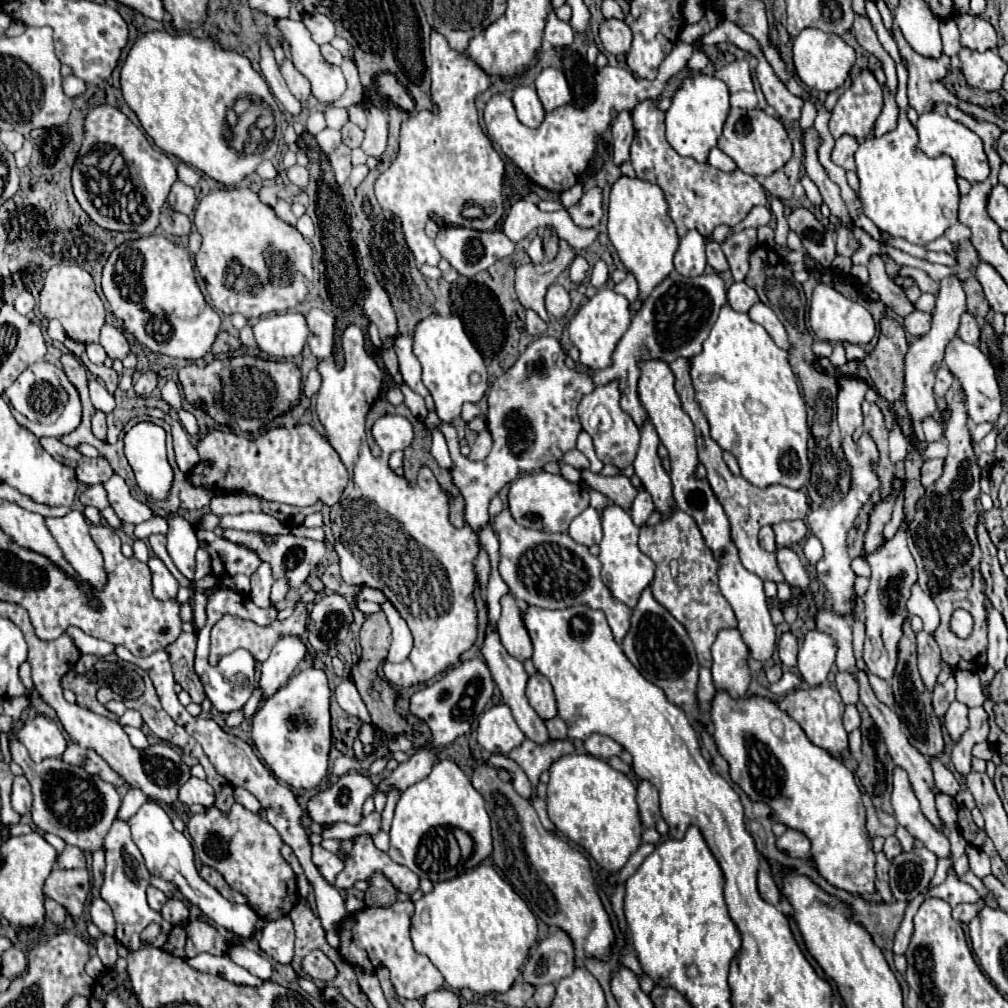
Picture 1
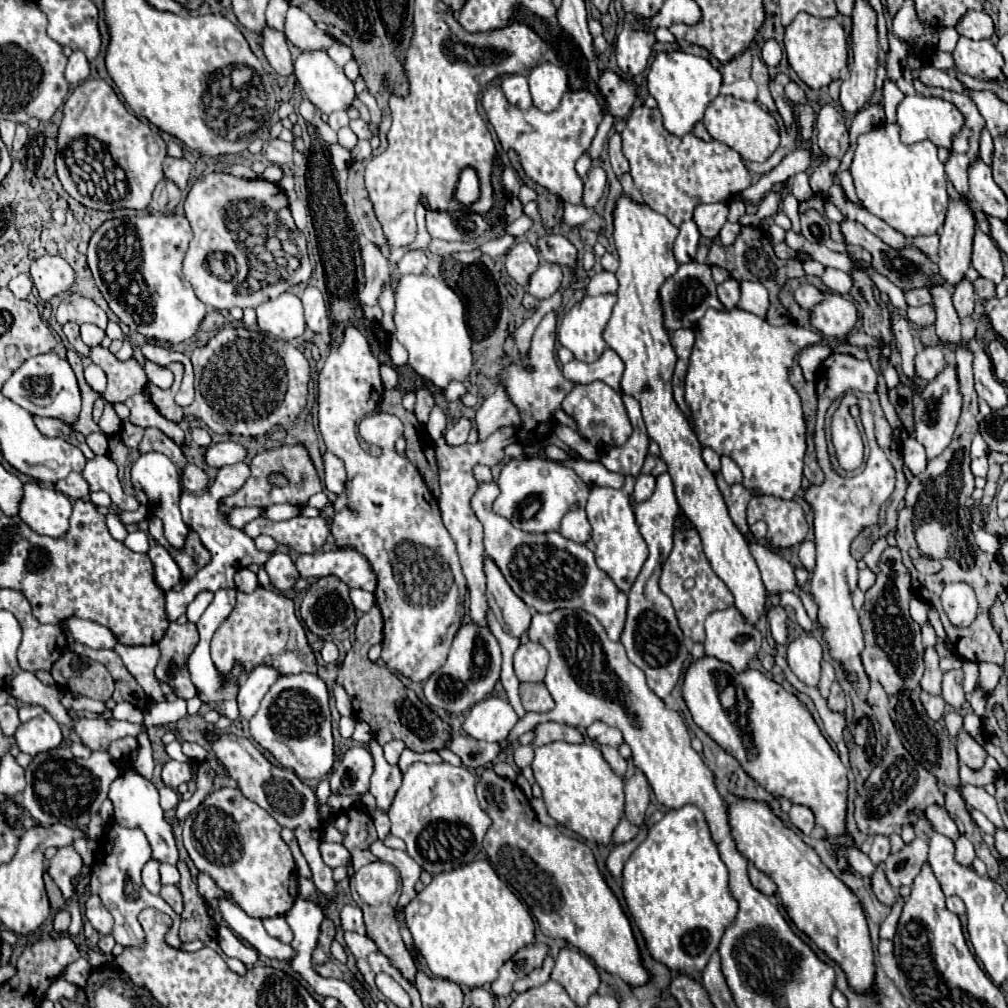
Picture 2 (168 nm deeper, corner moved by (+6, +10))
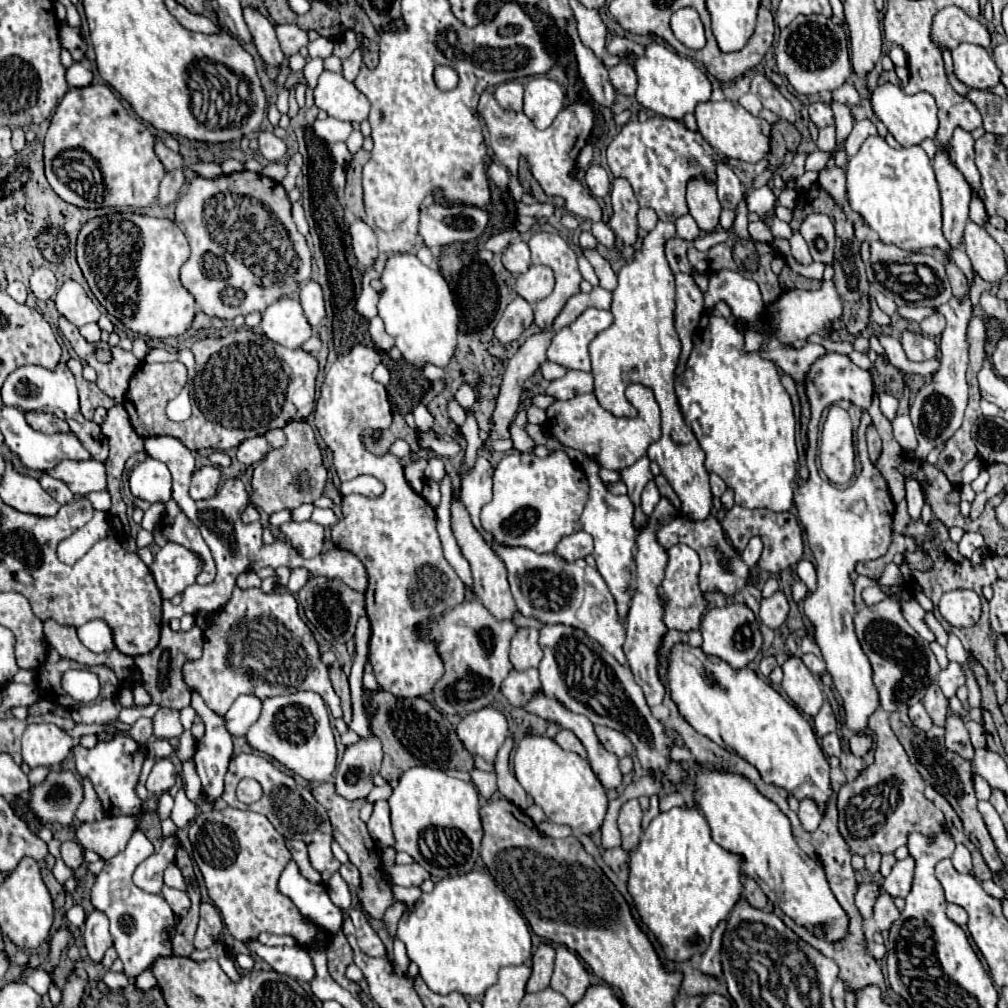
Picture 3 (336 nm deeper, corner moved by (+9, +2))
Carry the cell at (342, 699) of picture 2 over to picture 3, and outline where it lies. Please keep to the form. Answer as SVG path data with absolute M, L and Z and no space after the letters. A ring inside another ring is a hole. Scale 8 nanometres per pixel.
M234 587L230 601L208 615L206 629L204 629L204 649L198 661L186 661L182 667L182 675L186 685L196 691L204 703L218 715L224 715L228 707L236 701L238 695L256 695L258 699L268 699L276 695L290 695L298 691L314 691L318 693L332 715L338 719L342 717L340 699L332 689L328 679L328 667L320 661L318 643L308 629L308 625L298 615L298 603L290 591L274 591L264 593L262 589L238 589Z

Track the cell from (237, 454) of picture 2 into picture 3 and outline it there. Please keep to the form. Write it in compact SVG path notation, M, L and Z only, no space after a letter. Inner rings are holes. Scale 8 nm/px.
M264 435L262 437L250 437L238 447L238 461L244 465L254 465L254 463L262 461L262 457L268 451L270 451L270 445L268 445Z

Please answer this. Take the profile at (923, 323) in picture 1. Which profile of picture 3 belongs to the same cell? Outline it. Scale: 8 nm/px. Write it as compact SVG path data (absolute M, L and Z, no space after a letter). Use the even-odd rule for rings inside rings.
M934 313L934 315L926 317L926 319L920 323L922 333L928 335L928 337L936 337L936 335L940 335L944 327L946 327L946 319L944 319L940 313Z

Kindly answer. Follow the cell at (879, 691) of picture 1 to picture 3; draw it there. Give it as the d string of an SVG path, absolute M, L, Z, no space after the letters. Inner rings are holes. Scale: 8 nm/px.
M878 709L870 717L868 727L876 737L874 763L838 791L838 829L850 851L862 857L870 851L894 853L900 845L906 845L908 835L914 831L922 835L938 835L944 831L942 811L924 797L924 779L890 729L888 713Z

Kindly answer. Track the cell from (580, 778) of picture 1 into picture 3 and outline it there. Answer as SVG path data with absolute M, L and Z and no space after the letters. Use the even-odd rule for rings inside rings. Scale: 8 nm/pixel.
M528 731L516 745L514 773L524 791L542 807L552 823L572 827L576 835L590 835L600 829L608 809L608 797L590 763L580 755L564 751L550 737Z

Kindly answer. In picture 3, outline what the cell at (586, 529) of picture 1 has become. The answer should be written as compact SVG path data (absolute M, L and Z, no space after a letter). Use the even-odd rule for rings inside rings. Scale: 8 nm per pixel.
M576 531L572 535L562 537L562 541L556 547L556 553L566 559L566 561L576 561L584 559L586 555L592 553L592 537L586 531Z

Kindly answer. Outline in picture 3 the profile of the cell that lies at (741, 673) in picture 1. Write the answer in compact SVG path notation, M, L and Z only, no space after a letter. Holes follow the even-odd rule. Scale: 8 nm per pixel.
M732 603L732 605L708 609L702 617L700 631L704 637L702 651L706 655L714 655L714 657L724 659L732 669L746 667L758 655L758 651L762 647L762 633L756 623L756 617L754 617L752 609L746 607L744 603Z

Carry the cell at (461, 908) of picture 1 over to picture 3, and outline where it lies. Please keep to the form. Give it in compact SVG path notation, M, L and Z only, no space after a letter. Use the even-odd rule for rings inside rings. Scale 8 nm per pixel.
M470 871L458 877L442 879L436 883L432 893L422 893L422 897L406 909L398 921L396 937L406 945L408 957L420 967L420 977L426 985L440 995L450 995L458 991L462 995L478 997L498 979L500 967L522 965L532 955L530 931L524 917L518 913L514 901L502 893L490 873Z

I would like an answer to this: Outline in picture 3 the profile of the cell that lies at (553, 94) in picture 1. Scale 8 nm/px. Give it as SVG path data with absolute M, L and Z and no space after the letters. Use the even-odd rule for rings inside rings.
M533 77L524 87L524 113L538 129L546 129L564 107L564 89L548 77Z

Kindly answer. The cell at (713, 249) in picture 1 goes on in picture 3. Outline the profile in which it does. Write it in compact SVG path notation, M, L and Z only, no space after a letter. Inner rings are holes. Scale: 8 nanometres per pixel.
M694 177L686 187L686 203L690 215L696 219L698 227L706 233L718 227L720 201L716 197L716 183L708 177Z

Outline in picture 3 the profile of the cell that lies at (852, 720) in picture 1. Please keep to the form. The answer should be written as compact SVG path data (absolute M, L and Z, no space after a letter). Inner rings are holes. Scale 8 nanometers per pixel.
M830 733L830 735L826 735L826 737L822 737L822 751L828 755L828 757L832 757L832 755L836 755L836 757L840 757L840 739L838 739L838 735L836 733Z

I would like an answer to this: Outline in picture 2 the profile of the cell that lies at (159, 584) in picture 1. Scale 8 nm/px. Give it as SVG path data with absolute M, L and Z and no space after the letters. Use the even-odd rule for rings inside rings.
M153 545L149 549L149 559L155 567L155 581L163 591L169 591L177 581L181 581L181 571L177 563L161 545Z

